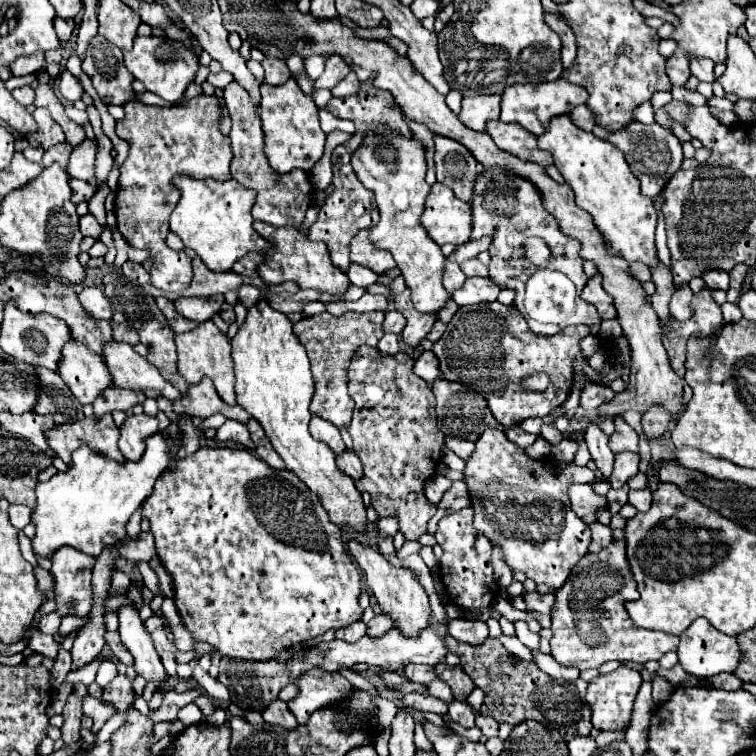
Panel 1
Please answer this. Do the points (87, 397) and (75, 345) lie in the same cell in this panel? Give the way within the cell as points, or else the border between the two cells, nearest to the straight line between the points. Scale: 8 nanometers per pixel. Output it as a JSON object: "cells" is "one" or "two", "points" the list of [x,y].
{"cells":"one","points":[[89,396]]}

